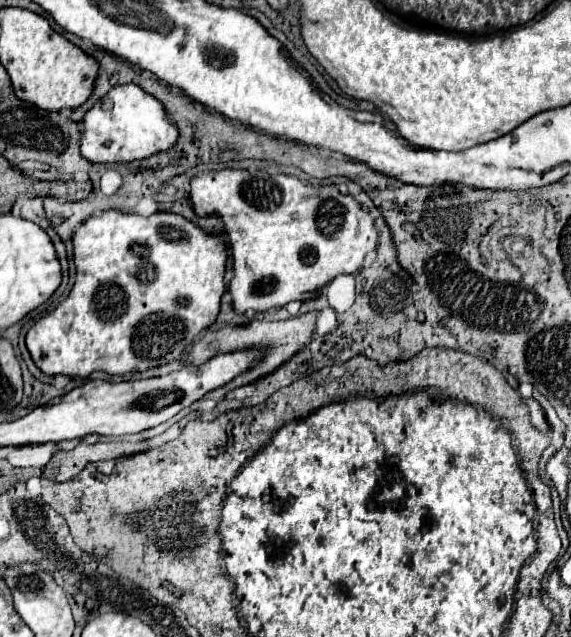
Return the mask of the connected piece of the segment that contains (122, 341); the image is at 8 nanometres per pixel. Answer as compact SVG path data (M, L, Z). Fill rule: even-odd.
M104 211L100 215L92 215L74 235L72 235L72 245L74 245L74 265L76 265L76 281L74 287L70 291L70 295L46 317L38 319L28 335L26 335L26 347L32 355L32 361L36 363L36 367L46 373L46 375L68 375L68 377L80 377L86 379L92 371L104 371L108 375L126 375L126 373L134 373L134 371L146 371L164 363L170 363L174 359L180 359L180 355L184 351L190 349L190 343L194 341L194 337L208 329L214 321L216 315L220 311L220 297L224 293L224 269L226 269L226 251L224 251L224 243L220 239L216 239L214 235L202 231L200 227L196 227L192 221L184 219L182 215L176 213L154 213L150 217L144 215L136 215L136 213L122 213L122 211Z

